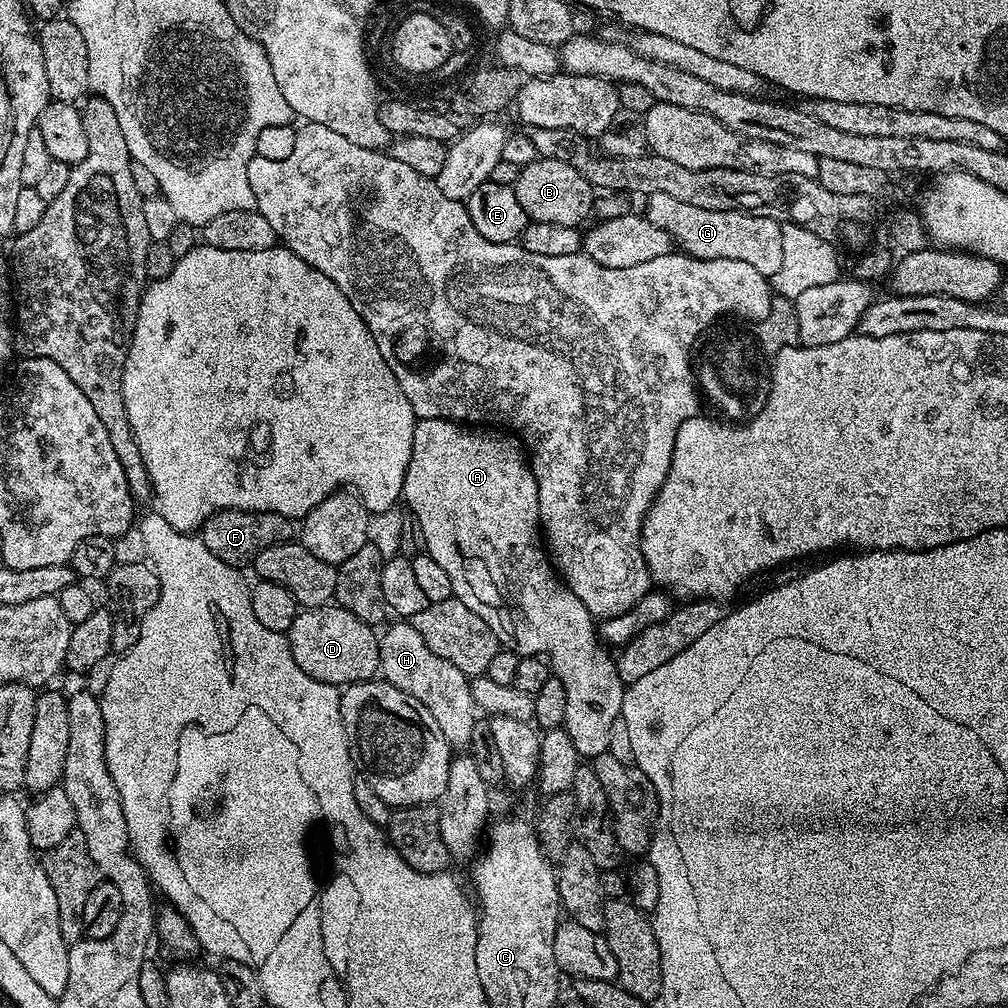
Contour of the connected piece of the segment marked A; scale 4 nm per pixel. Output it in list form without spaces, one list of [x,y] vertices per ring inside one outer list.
[[[417,419],[414,426],[414,442],[412,443],[410,462],[404,475],[402,500],[405,505],[408,503],[407,511],[417,520],[427,555],[432,556],[434,562],[438,562],[438,566],[442,566],[442,570],[446,570],[452,583],[453,597],[461,600],[466,606],[470,606],[470,610],[474,610],[474,614],[478,614],[478,618],[482,618],[482,622],[486,622],[486,626],[490,626],[490,630],[494,630],[494,634],[500,639],[500,643],[505,649],[515,652],[520,658],[525,656],[543,658],[551,675],[560,680],[562,686],[566,686],[566,718],[562,727],[570,734],[570,742],[574,742],[574,750],[578,750],[578,754],[582,758],[595,758],[607,752],[611,727],[614,726],[615,720],[620,718],[622,698],[626,686],[616,669],[616,660],[613,657],[608,657],[609,649],[602,643],[597,621],[590,614],[590,610],[586,610],[586,606],[582,606],[582,598],[578,598],[578,594],[571,592],[567,584],[560,579],[549,553],[542,543],[538,482],[532,473],[532,466],[523,443],[515,435],[504,430],[485,430],[483,427],[469,426],[455,420]]]

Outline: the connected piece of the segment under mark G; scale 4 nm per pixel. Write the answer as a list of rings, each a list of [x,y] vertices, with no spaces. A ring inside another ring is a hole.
[[[650,194],[646,204],[648,220],[654,222],[654,226],[666,230],[666,234],[670,234],[689,256],[699,260],[730,258],[750,262],[754,270],[769,278],[782,267],[782,225],[779,220],[753,216],[750,212],[739,210],[702,210],[702,206],[678,202],[678,198],[673,198],[671,194]]]

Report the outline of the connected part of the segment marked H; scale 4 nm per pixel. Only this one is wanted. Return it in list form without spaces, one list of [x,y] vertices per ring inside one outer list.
[[[396,622],[380,636],[380,671],[379,675],[393,684],[398,690],[418,698],[426,710],[430,710],[434,722],[438,722],[438,730],[446,738],[449,746],[456,750],[468,748],[470,734],[474,734],[474,726],[478,719],[478,709],[474,702],[469,677],[458,670],[458,666],[446,662],[446,658],[438,658],[430,646],[426,646],[422,634],[414,630],[410,622]]]

